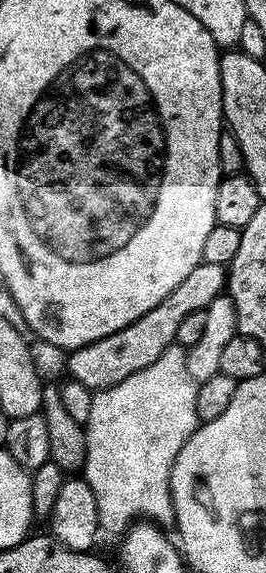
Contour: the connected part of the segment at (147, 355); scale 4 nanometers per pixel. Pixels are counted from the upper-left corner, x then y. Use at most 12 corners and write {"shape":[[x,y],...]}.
{"shape":[[198,264],[137,322],[70,353],[98,390],[153,366],[188,314],[224,295],[227,270]]}

